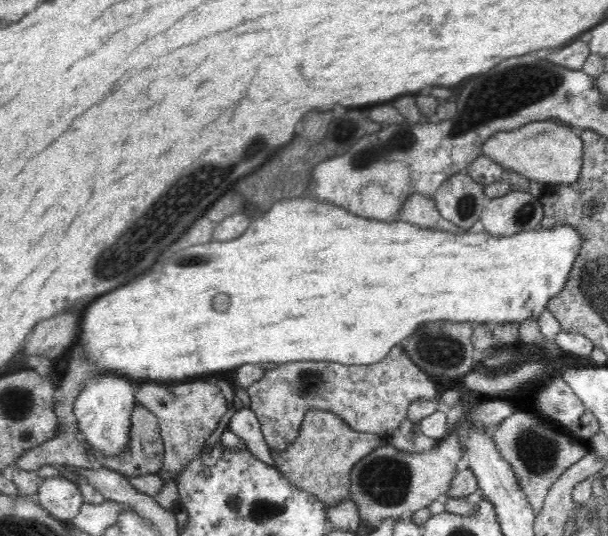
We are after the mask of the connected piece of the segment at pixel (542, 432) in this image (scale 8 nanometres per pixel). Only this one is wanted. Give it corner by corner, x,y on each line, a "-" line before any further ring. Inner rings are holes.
519,409
518,413
489,429
488,433
492,435
503,459
513,468
536,517
543,508
549,487
588,451
586,443
571,439
531,410

